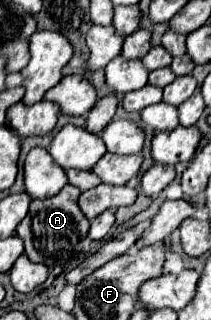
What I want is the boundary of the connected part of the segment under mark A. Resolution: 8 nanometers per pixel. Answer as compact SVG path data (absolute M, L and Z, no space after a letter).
M75 186L61 188L59 194L45 200L33 200L29 206L27 216L17 226L17 236L25 244L25 254L31 258L31 262L41 262L45 266L55 264L69 264L71 260L79 258L85 246L89 246L89 220L83 216L83 212L77 206L77 196L81 192Z

